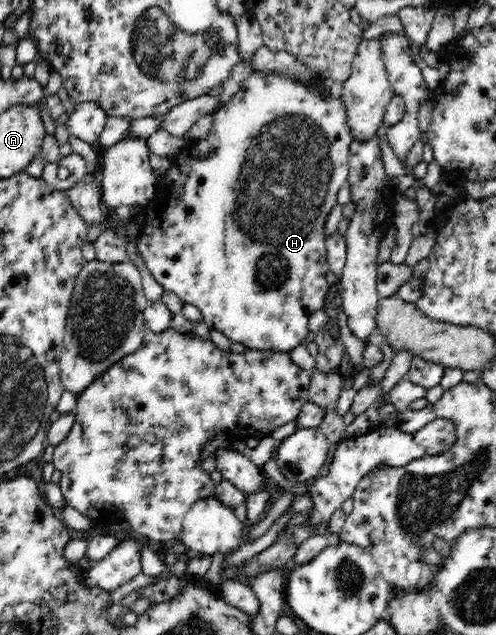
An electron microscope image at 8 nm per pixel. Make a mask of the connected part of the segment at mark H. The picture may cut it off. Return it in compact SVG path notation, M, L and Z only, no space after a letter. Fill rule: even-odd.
M264 71L251 74L241 82L240 89L233 97L213 114L211 131L205 136L212 148L208 150L188 148L188 152L184 152L184 160L182 160L182 152L170 159L170 167L164 174L166 182L157 180L156 198L145 205L143 210L142 224L137 236L137 251L156 282L162 285L164 290L176 294L183 304L195 306L203 322L210 328L222 332L231 342L238 342L248 349L292 352L296 346L302 345L308 336L310 332L308 320L311 314L325 308L326 293L331 285L326 281L329 266L324 228L328 214L337 204L336 195L347 182L349 148L354 135L347 124L347 109L338 91L338 83L331 83L326 79L324 81L326 85L333 85L336 89L330 93L320 83L313 85L300 83L294 75ZM192 152L206 160L188 160Z

